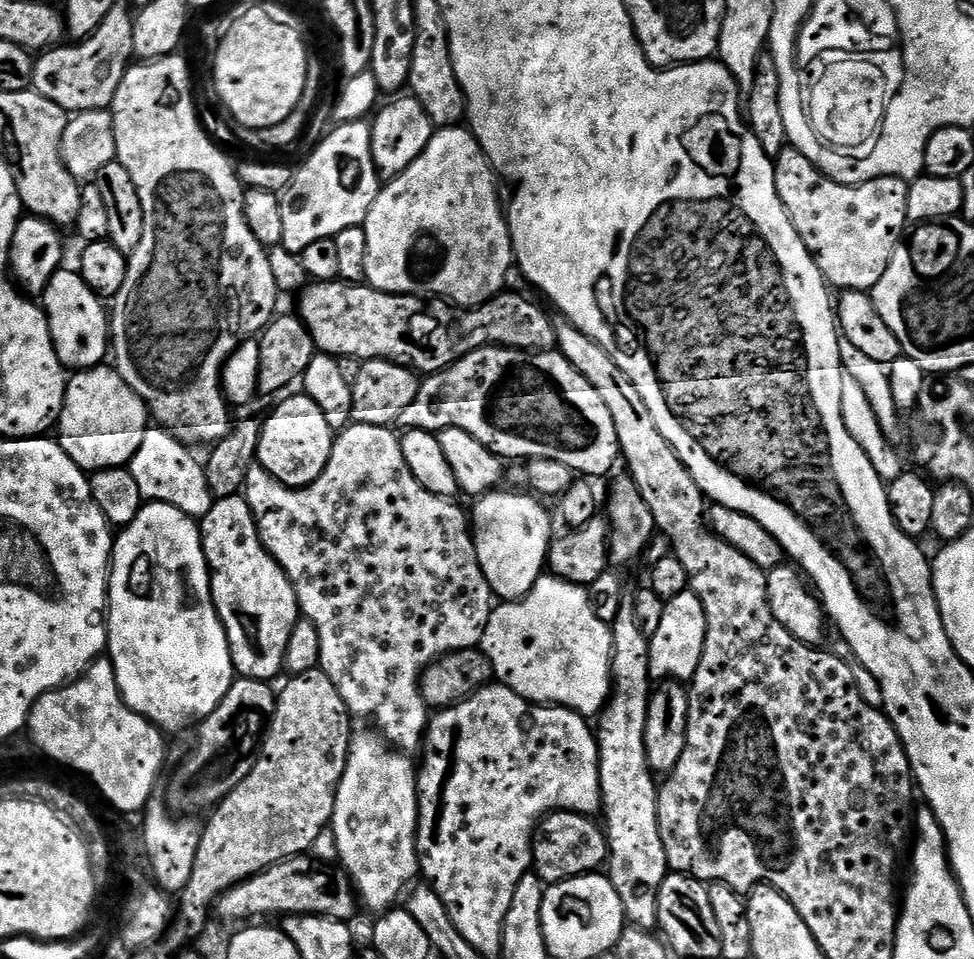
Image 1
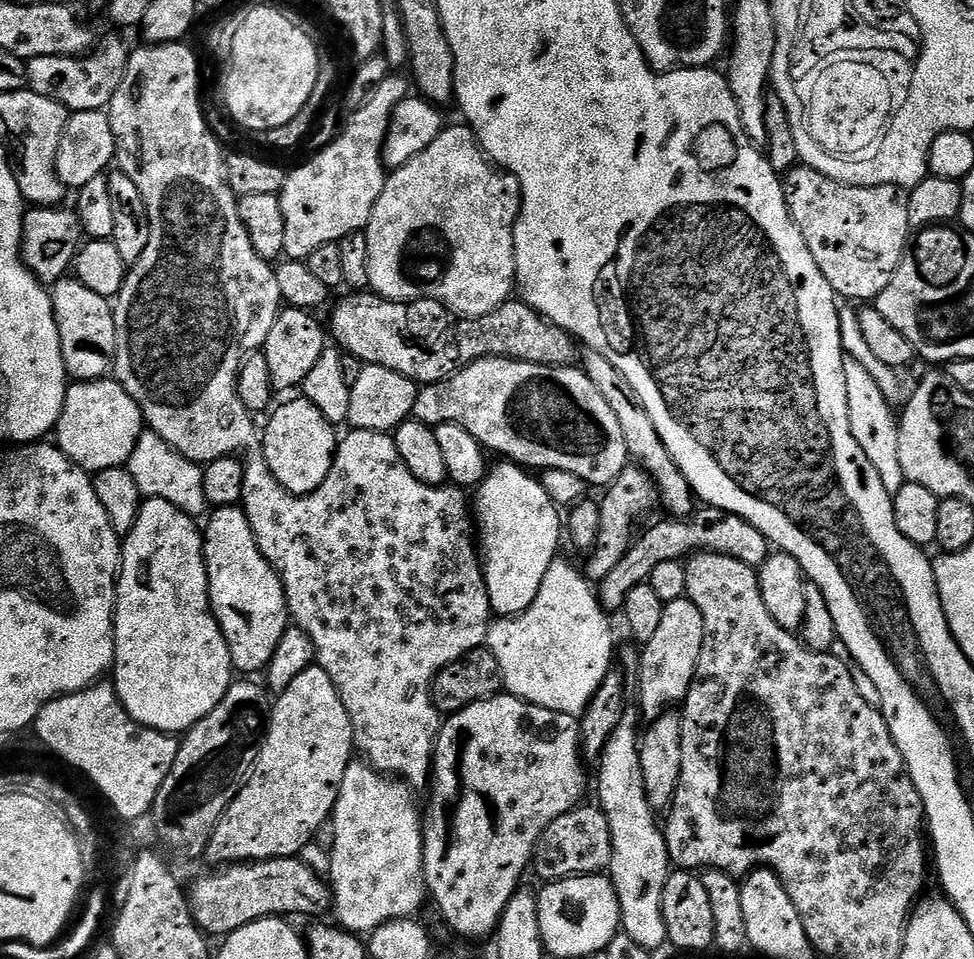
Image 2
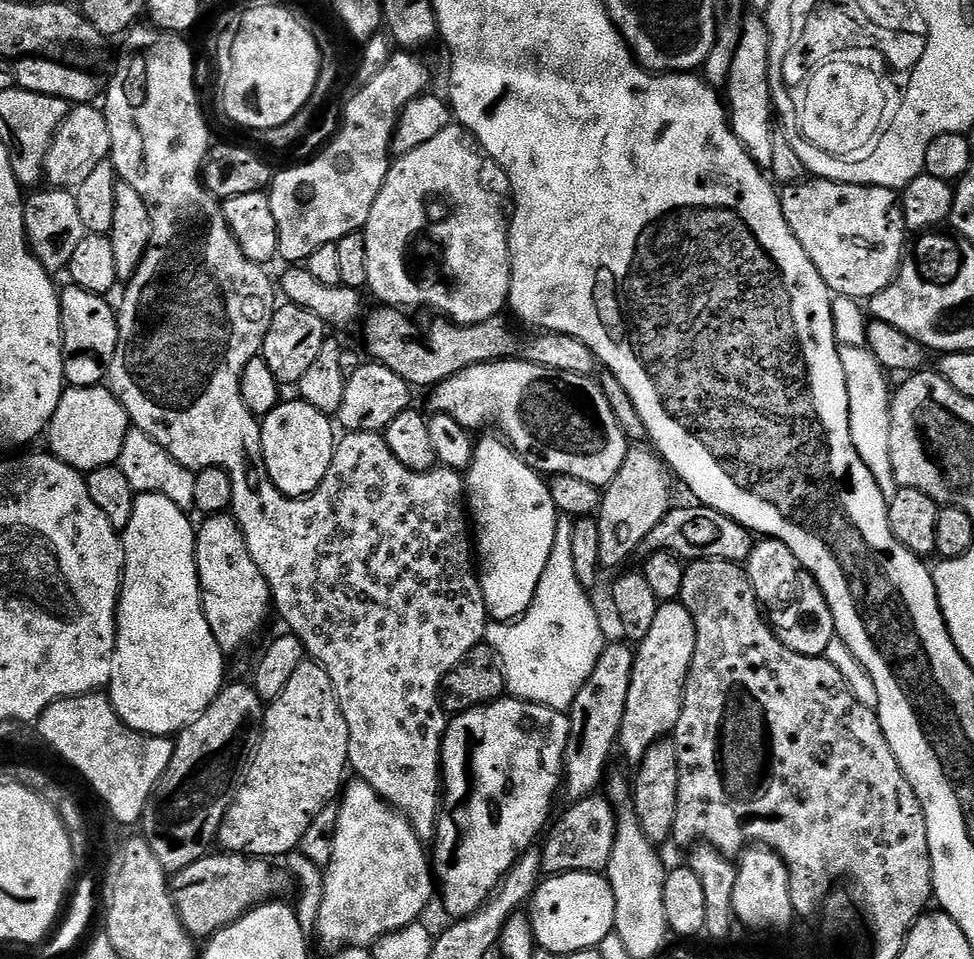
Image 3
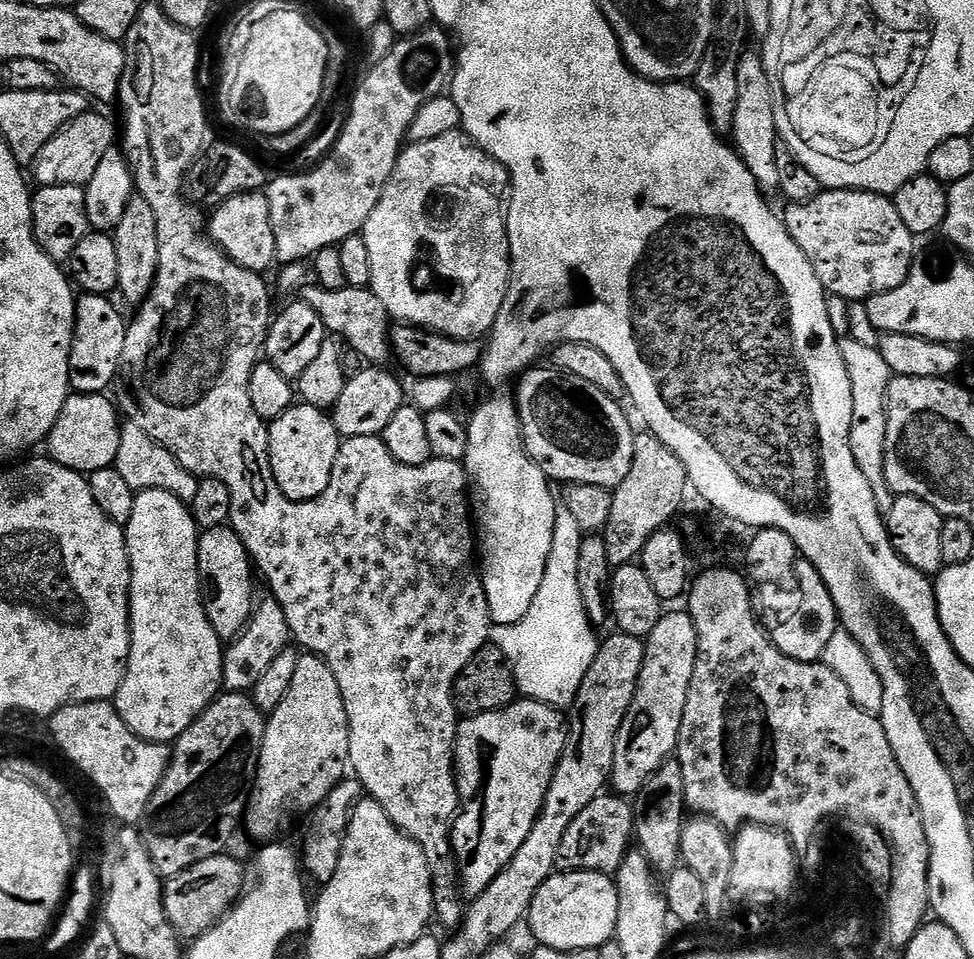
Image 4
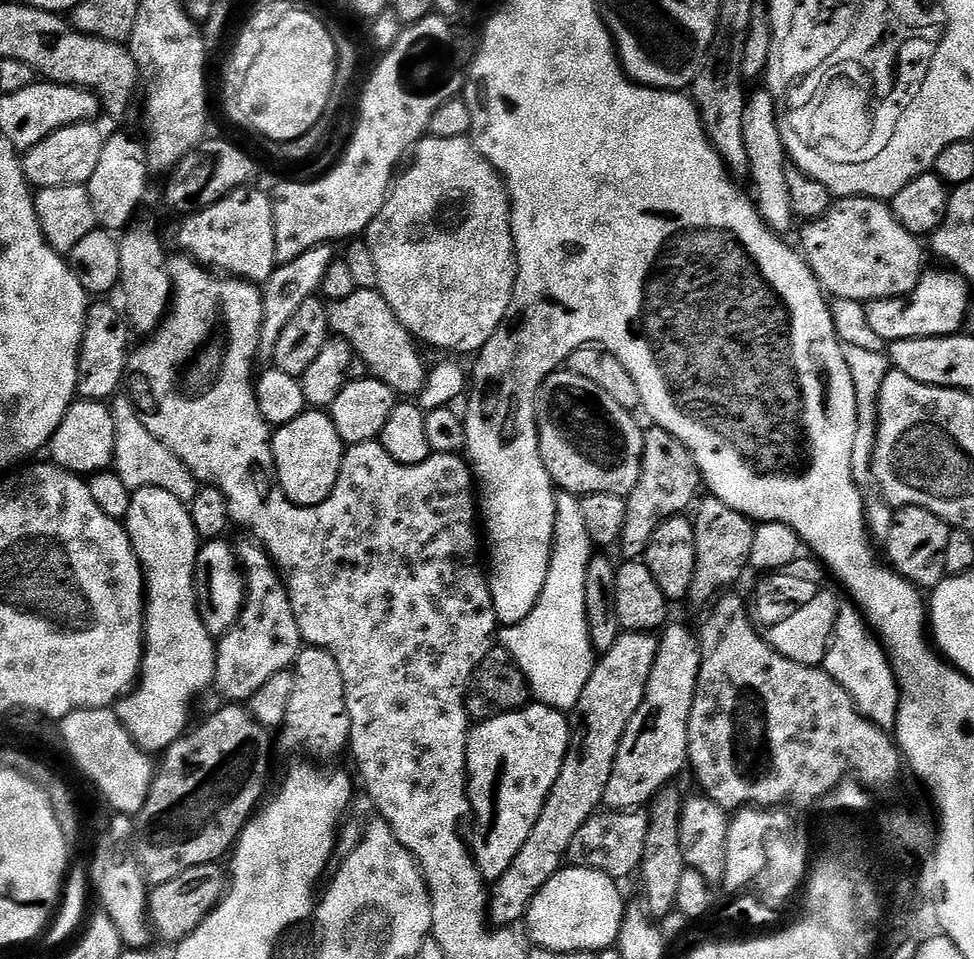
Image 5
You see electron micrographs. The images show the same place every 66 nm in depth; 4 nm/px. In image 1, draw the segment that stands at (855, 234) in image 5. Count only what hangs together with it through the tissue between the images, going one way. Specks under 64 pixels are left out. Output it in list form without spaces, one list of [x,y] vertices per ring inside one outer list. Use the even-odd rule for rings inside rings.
[[[791,146],[785,148],[781,156],[775,157],[774,163],[778,194],[794,222],[794,230],[798,230],[824,279],[836,290],[871,293],[882,274],[886,274],[886,266],[890,266],[890,258],[909,227],[909,181],[903,176],[883,176],[865,184],[843,184],[825,176],[810,158],[806,158],[806,154]]]

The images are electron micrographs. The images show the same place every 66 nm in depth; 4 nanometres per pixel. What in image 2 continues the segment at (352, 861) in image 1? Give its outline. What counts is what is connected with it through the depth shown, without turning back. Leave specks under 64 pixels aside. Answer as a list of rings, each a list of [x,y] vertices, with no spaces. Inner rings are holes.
[[[353,762],[342,778],[336,810],[330,817],[332,848],[330,847],[330,886],[334,891],[335,923],[346,932],[370,934],[391,920],[406,920],[417,915],[428,896],[424,880],[424,830],[422,812],[412,801],[413,789],[403,780],[385,776],[367,762]]]

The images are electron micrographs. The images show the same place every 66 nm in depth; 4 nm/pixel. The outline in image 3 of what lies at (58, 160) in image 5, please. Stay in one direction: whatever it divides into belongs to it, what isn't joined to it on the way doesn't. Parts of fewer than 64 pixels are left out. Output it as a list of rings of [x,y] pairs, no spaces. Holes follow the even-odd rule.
[[[77,104],[68,113],[68,117],[60,124],[56,131],[56,136],[52,140],[50,150],[44,159],[44,180],[56,190],[75,190],[86,182],[86,178],[92,171],[101,164],[102,161],[109,159],[112,155],[110,146],[110,126],[106,126],[106,118],[99,107],[90,104]]]

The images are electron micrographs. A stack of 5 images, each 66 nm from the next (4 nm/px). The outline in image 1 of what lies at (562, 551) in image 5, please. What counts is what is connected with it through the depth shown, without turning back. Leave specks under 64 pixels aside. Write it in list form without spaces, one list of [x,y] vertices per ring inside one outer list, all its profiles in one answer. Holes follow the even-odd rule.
[[[551,574],[541,576],[537,584],[530,590],[528,596],[524,596],[520,600],[500,602],[493,607],[478,647],[480,651],[486,654],[486,658],[490,658],[493,677],[499,683],[505,684],[510,690],[514,690],[514,694],[526,698],[532,704],[568,708],[572,712],[579,712],[585,718],[596,718],[604,711],[608,703],[612,690],[612,630],[610,625],[602,622],[602,618],[598,618],[598,614],[594,614],[594,606],[588,597],[587,587],[571,584],[569,580],[559,580],[559,578]]]

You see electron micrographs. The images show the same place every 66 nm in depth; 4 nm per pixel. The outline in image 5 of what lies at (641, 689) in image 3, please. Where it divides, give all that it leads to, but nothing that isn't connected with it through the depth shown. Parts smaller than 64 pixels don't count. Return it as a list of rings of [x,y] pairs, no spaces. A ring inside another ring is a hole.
[[[675,622],[669,623],[659,633],[658,639],[658,654],[654,658],[654,670],[650,670],[642,706],[638,706],[638,710],[626,726],[624,737],[620,739],[610,782],[606,782],[603,803],[612,810],[636,810],[647,805],[661,788],[669,787],[675,781],[672,779],[683,768],[685,771],[688,764],[688,723],[690,710],[696,701],[696,683],[700,673],[700,642],[693,629],[691,632]]]

